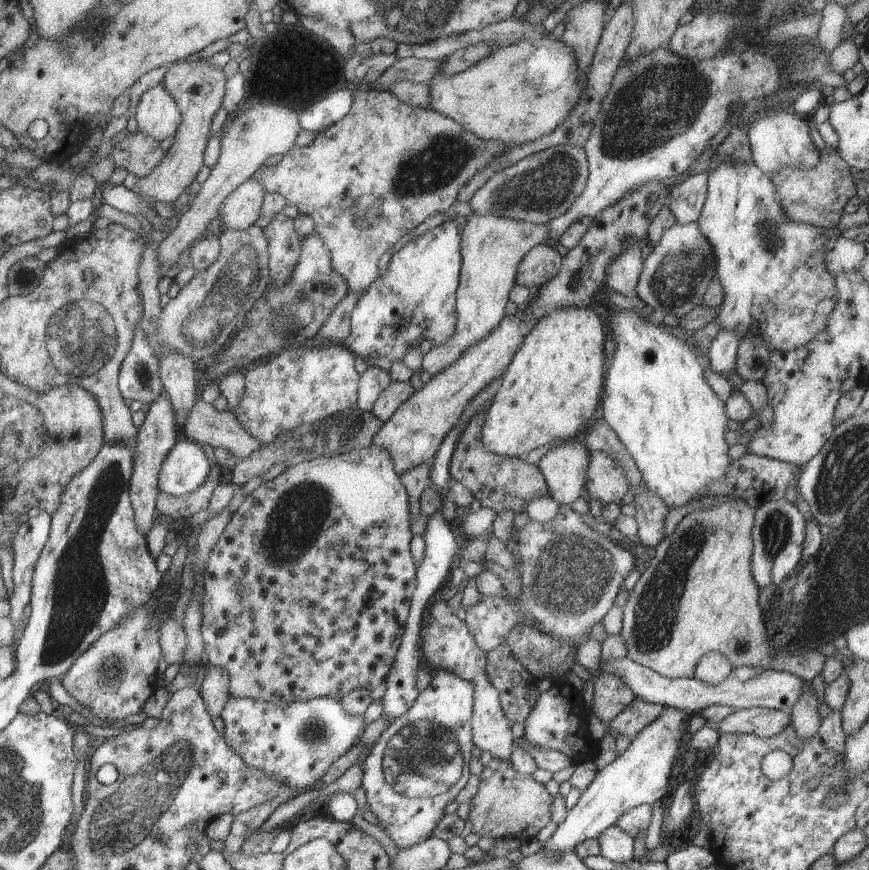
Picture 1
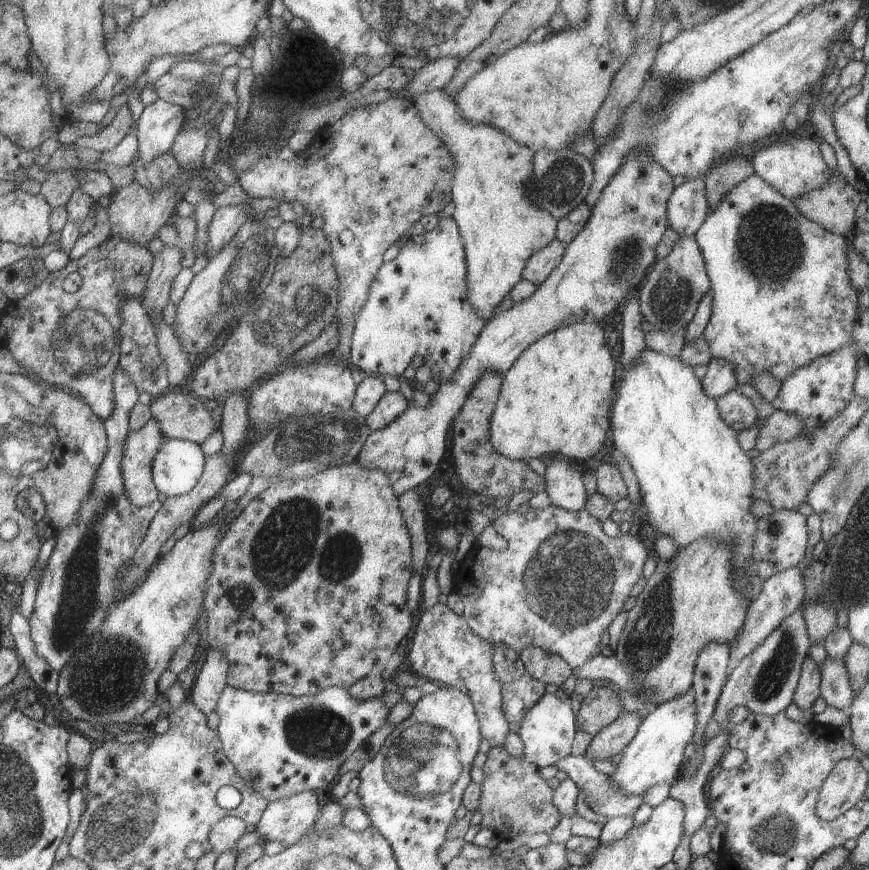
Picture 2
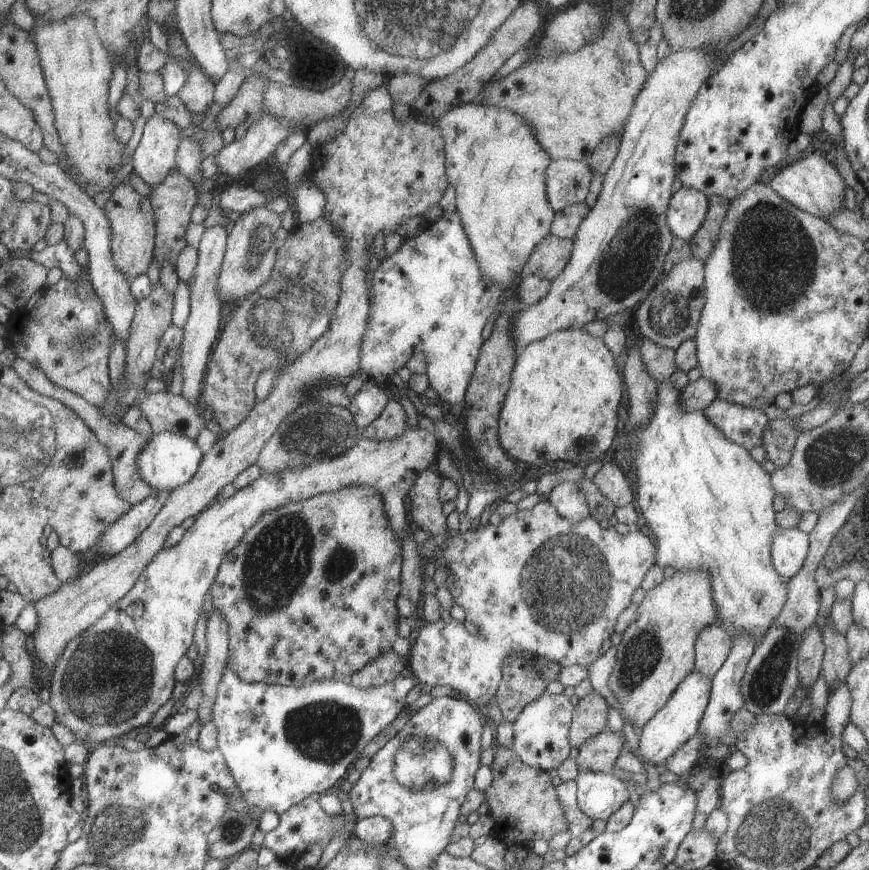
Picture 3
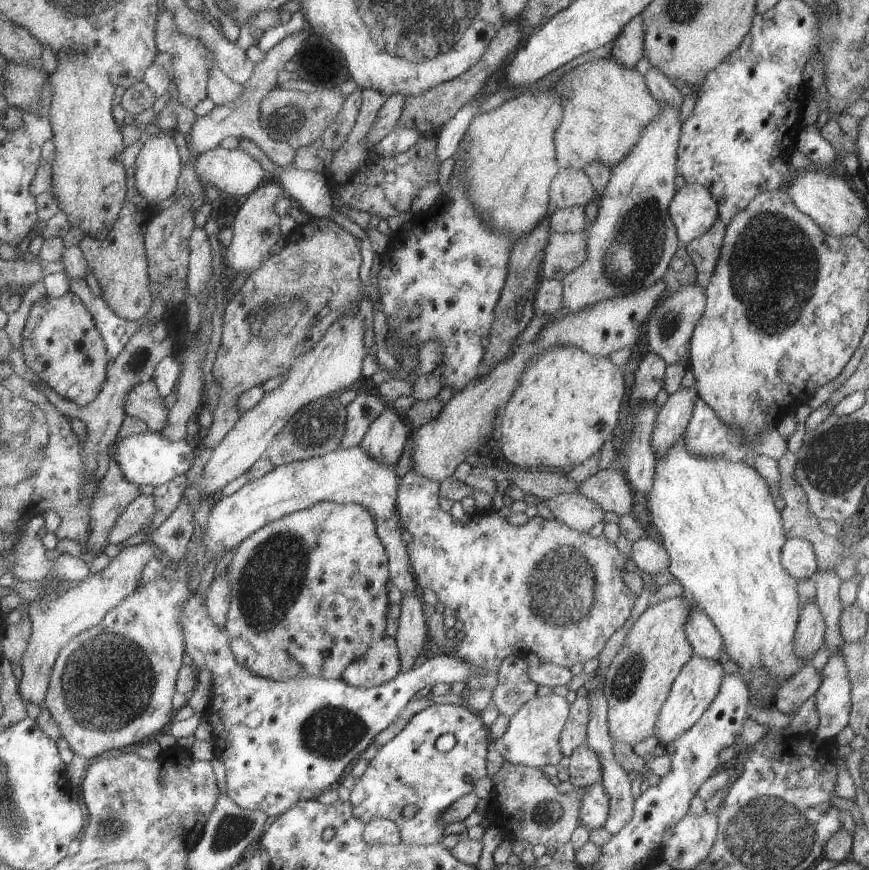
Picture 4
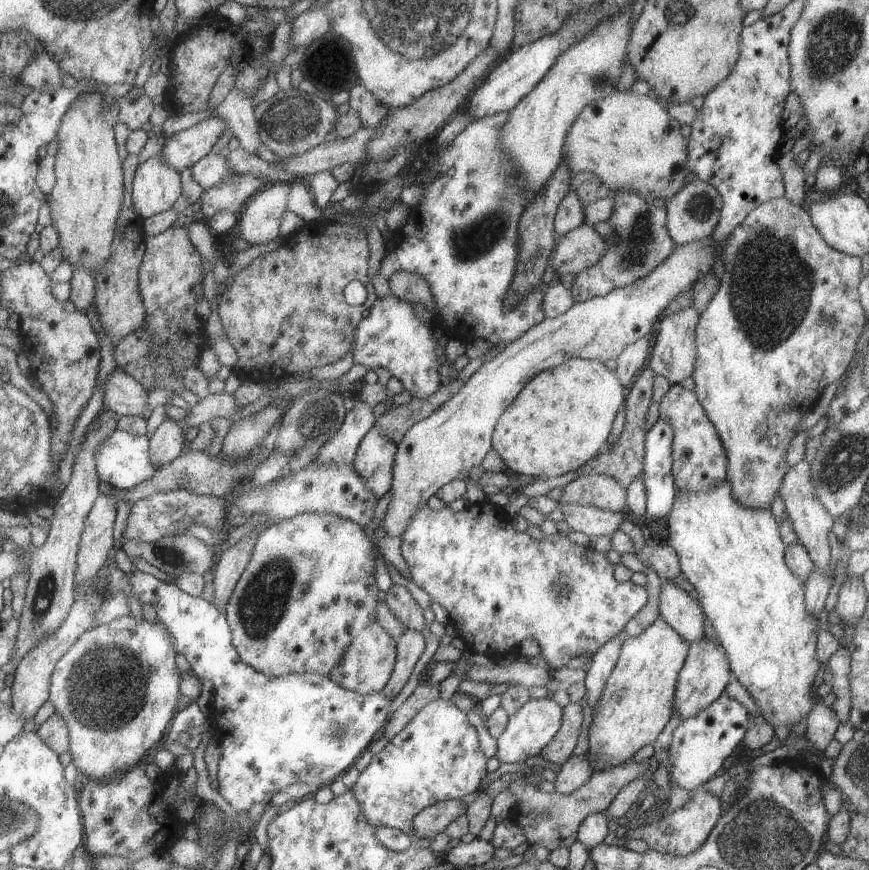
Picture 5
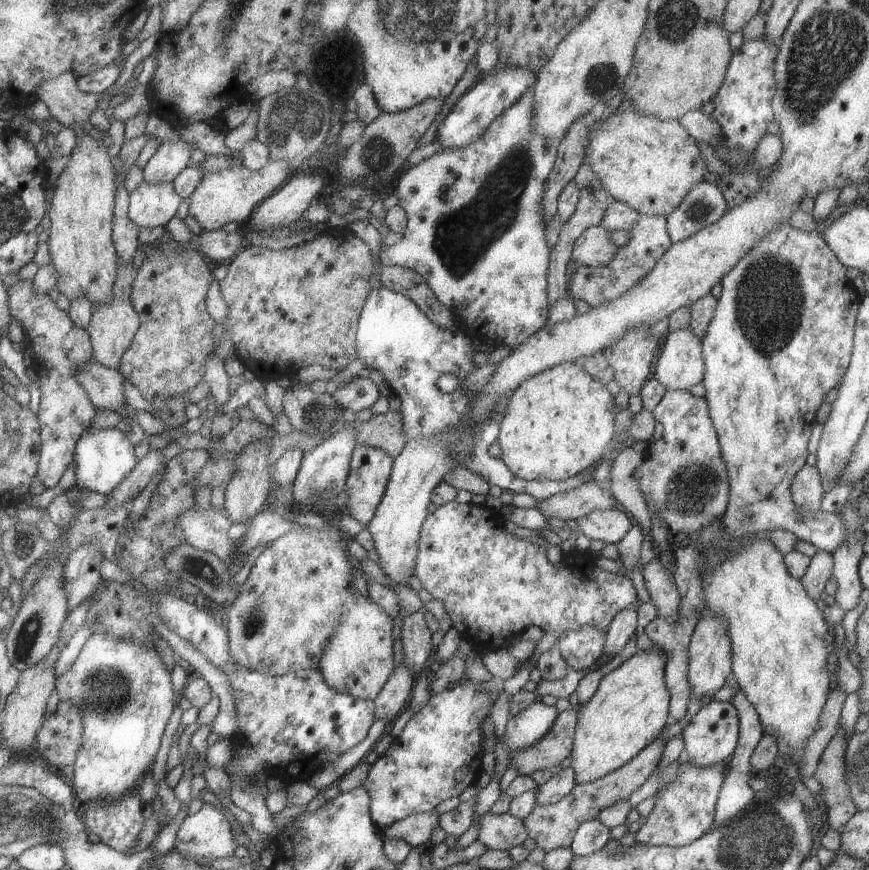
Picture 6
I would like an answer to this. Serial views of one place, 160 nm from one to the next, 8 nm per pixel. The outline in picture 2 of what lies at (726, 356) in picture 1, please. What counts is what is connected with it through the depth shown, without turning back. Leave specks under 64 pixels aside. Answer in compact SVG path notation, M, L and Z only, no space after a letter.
M712 359L708 364L708 370L701 383L704 392L713 399L737 389L736 375L731 364L724 360Z

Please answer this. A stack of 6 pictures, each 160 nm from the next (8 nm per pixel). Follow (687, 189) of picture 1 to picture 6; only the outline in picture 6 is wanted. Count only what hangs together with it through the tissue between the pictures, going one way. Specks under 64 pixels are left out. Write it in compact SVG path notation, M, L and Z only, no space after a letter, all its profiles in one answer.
M705 180L695 184L680 206L667 216L667 231L673 243L690 238L714 224L728 210L722 189Z

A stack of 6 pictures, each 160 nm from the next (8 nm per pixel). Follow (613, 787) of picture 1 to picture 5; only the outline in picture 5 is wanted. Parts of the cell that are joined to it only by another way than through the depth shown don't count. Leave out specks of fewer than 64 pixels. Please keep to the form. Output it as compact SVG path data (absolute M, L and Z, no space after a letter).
M708 639L695 640L689 643L686 660L677 676L675 699L673 700L674 711L683 720L698 714L701 710L704 710L704 707L712 704L725 692L725 688L731 681L730 674L728 657L720 643Z

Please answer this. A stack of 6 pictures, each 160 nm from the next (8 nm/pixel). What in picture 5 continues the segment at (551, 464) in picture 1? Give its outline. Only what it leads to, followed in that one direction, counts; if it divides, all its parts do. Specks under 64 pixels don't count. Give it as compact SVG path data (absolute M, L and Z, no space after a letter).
M559 504L558 508L564 513L570 531L582 532L591 538L613 536L628 517L626 512L615 513L590 505Z

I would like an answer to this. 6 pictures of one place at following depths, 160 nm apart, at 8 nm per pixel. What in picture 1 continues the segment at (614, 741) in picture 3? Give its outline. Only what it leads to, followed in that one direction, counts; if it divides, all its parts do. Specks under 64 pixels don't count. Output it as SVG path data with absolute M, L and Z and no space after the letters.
M635 698L616 718L613 718L607 725L609 732L618 735L634 738L642 728L650 724L655 718L664 712L665 707L654 703L647 703L641 698Z

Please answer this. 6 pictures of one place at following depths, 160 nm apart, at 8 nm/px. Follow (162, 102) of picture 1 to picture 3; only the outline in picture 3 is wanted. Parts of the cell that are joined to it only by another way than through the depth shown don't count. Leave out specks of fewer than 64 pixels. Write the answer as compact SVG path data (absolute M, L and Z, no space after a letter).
M156 112L146 122L144 134L131 158L133 172L149 187L164 182L164 178L178 166L181 135L172 120L158 116Z

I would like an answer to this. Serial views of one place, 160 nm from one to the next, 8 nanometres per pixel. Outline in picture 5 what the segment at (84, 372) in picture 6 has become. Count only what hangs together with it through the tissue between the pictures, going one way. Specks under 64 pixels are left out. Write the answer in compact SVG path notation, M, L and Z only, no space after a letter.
M116 368L102 386L103 406L120 418L136 415L148 420L152 412L148 409L149 393L132 375Z

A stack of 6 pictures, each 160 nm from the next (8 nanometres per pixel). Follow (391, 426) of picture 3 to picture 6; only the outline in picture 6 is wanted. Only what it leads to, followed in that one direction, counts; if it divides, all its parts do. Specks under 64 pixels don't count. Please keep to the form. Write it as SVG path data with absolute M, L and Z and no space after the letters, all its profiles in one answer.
M356 445L352 453L349 473L344 487L344 492L347 498L350 499L346 512L365 527L375 516L375 510L378 508L384 494L386 494L387 485L390 484L392 467L393 458L386 451Z

